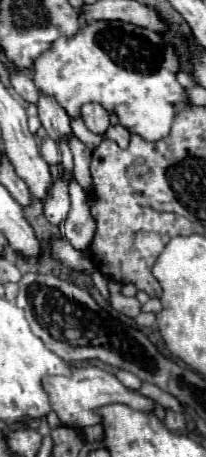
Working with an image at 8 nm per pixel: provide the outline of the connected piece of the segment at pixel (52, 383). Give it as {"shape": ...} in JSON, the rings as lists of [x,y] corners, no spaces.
{"shape":[[[83,367],[83,369],[73,369],[71,377],[49,377],[45,379],[45,389],[51,397],[51,407],[59,415],[65,427],[73,429],[83,429],[89,425],[101,423],[101,417],[95,413],[103,405],[111,403],[123,403],[129,405],[131,409],[143,411],[143,413],[153,413],[155,401],[151,397],[141,395],[139,391],[127,389],[113,373],[107,373],[99,367]]]}

